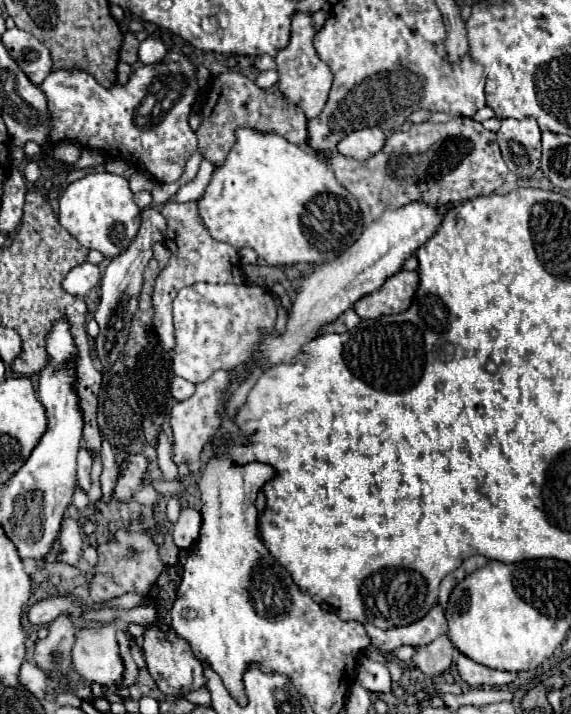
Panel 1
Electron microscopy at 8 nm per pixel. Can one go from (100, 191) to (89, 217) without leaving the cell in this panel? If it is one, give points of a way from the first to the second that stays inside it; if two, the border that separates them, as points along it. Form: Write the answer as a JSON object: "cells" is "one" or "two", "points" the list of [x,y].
{"cells":"one","points":[[87,215]]}

